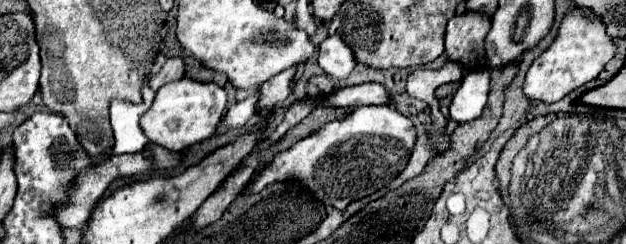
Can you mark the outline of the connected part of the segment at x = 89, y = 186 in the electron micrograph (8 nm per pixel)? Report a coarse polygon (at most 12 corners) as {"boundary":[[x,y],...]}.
{"boundary":[[152,144],[154,158],[108,156],[78,172],[50,214],[62,228],[86,220],[122,176],[174,168],[180,154]]}

